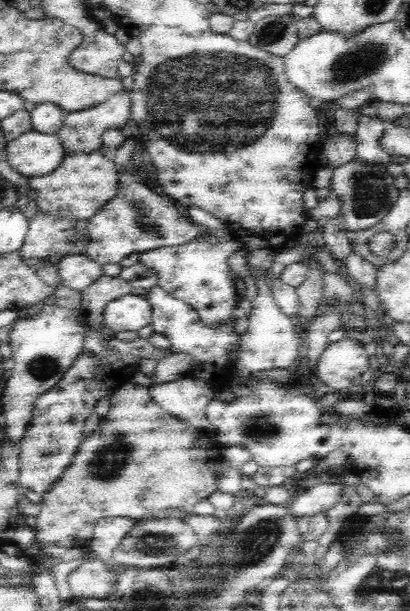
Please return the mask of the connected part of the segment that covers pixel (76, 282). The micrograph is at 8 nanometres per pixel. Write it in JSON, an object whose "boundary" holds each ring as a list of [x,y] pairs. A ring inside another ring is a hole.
{"boundary":[[[67,255],[58,263],[54,284],[66,284],[76,291],[86,289],[104,275],[102,267],[86,255]]]}

